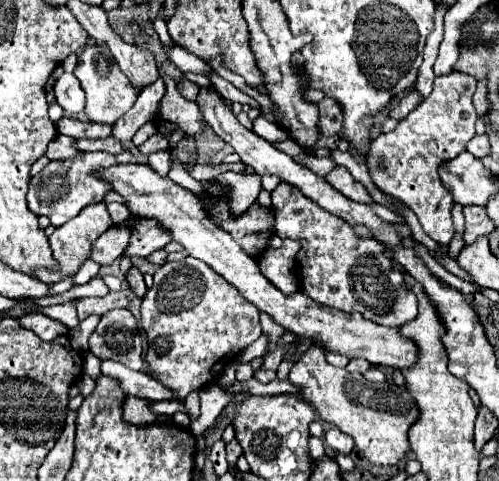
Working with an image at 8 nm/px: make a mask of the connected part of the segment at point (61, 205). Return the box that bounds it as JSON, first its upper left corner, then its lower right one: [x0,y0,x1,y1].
[28,153,116,227]

